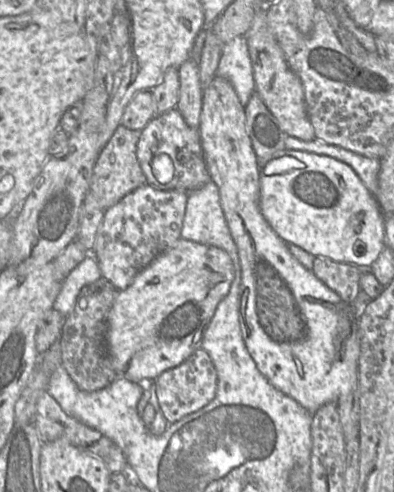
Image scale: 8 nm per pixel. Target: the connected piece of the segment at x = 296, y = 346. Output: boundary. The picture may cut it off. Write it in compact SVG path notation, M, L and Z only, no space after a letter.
M215 76L212 82L203 89L202 108L200 114L199 133L204 158L212 181L220 193L221 207L231 235L238 249L241 264L241 301L239 309L239 323L245 346L250 356L264 377L279 391L296 400L302 407L314 414L321 406L337 402L340 396L348 394L358 383L358 362L360 357L360 329L357 313L352 304L345 302L336 292L320 281L312 271L306 269L289 251L288 243L282 240L264 218L260 206L260 173L257 157L246 130L245 110L229 81Z

